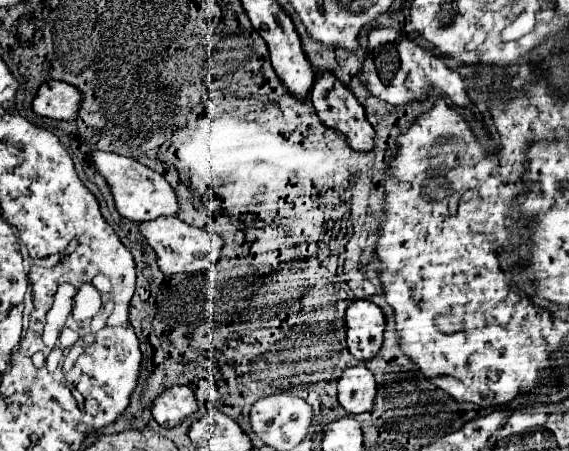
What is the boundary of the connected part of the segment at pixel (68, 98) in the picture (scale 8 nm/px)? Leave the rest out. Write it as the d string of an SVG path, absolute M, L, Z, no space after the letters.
M47 80L39 86L33 98L33 112L53 120L75 120L81 102L81 92L59 80Z

